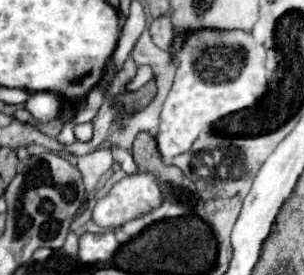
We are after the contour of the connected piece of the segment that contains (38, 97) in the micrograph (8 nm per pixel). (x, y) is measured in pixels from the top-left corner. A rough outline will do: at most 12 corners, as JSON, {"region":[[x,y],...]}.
{"region":[[38,91],[26,101],[36,119],[54,119],[62,99],[58,93]]}

